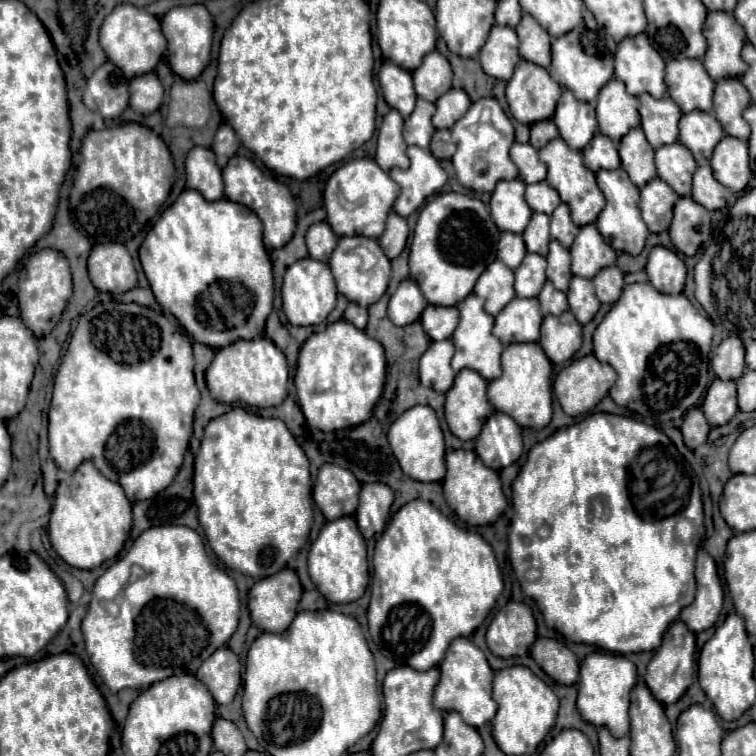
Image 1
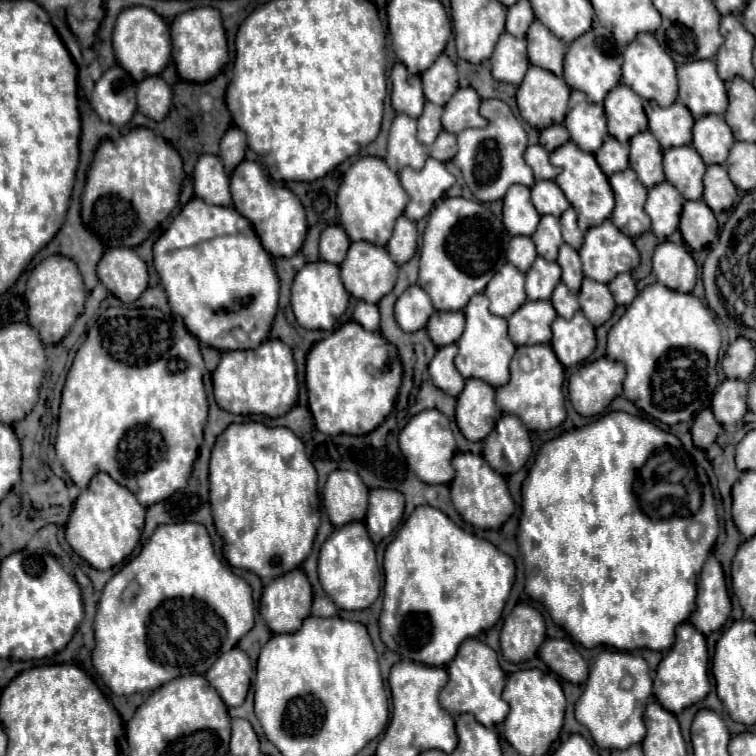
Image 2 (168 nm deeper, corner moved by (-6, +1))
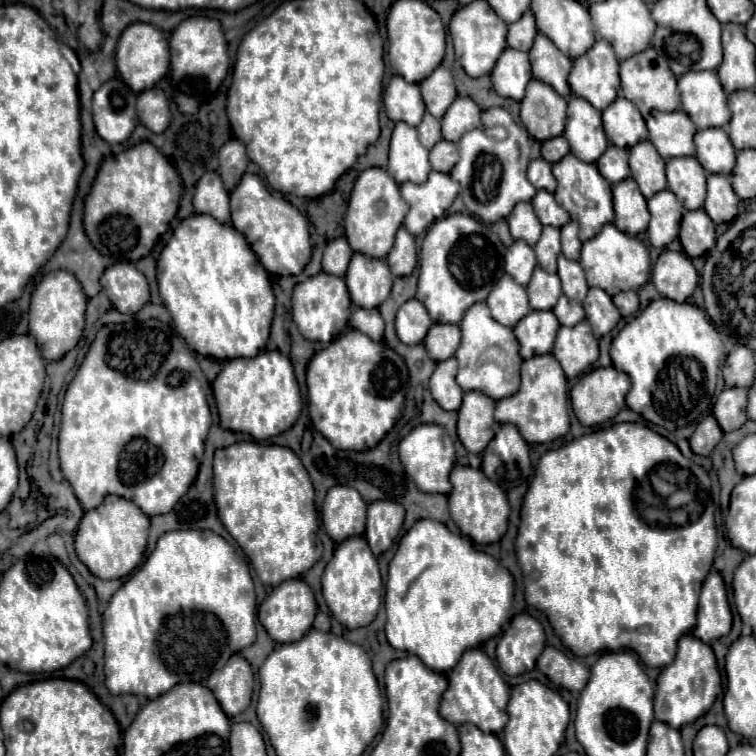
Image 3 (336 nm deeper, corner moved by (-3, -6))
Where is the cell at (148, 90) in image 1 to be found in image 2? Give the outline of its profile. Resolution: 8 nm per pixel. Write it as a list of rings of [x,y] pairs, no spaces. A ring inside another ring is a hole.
[[[148,77],[138,83],[138,111],[160,121],[166,117],[172,103],[172,91],[162,77]]]

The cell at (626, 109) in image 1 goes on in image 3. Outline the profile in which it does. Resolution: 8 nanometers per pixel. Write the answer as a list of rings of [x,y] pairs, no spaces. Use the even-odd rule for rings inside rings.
[[[619,96],[609,108],[603,110],[603,122],[609,142],[613,142],[617,148],[629,148],[637,142],[647,140],[645,120],[641,112],[623,96]]]

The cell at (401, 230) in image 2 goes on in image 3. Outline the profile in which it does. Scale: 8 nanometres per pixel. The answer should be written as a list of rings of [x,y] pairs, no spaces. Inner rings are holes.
[[[403,226],[397,232],[395,246],[387,256],[387,262],[389,262],[389,268],[395,276],[409,276],[413,272],[413,268],[417,266],[415,238]]]

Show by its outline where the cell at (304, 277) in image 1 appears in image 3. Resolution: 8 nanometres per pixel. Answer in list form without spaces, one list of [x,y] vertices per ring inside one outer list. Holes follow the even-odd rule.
[[[325,272],[297,284],[293,290],[291,302],[293,302],[293,310],[291,310],[293,320],[299,332],[307,340],[313,340],[313,342],[323,342],[323,344],[333,342],[345,330],[349,314],[351,314],[351,298],[349,298],[345,280],[333,274],[325,274]]]

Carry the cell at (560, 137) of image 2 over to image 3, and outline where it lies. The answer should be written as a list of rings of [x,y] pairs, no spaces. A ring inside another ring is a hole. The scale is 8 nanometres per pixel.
[[[563,136],[545,140],[541,152],[543,152],[543,158],[545,158],[549,164],[555,164],[555,162],[559,162],[565,154],[569,154],[569,142],[567,142]]]

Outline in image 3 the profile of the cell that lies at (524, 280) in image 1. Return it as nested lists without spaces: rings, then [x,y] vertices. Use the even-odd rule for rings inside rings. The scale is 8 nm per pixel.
[[[537,266],[527,290],[533,310],[553,310],[561,296],[561,282],[557,274],[549,274]]]

